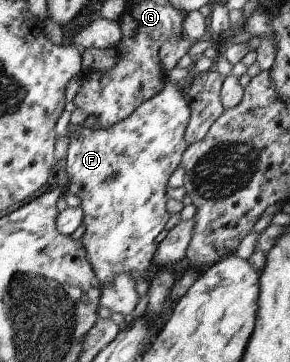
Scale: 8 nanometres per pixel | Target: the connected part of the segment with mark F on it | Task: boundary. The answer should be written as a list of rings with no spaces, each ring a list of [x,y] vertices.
[[[166,82],[160,93],[138,106],[126,120],[108,128],[90,130],[84,127],[68,136],[67,192],[80,198],[79,206],[83,210],[86,228],[80,240],[98,280],[103,285],[109,285],[120,273],[132,271],[139,272],[147,279],[151,278],[150,260],[157,252],[156,236],[164,230],[168,218],[171,217],[166,212],[166,184],[172,172],[180,166],[182,154],[188,148],[185,130],[189,126],[190,111],[180,90],[172,82]]]

